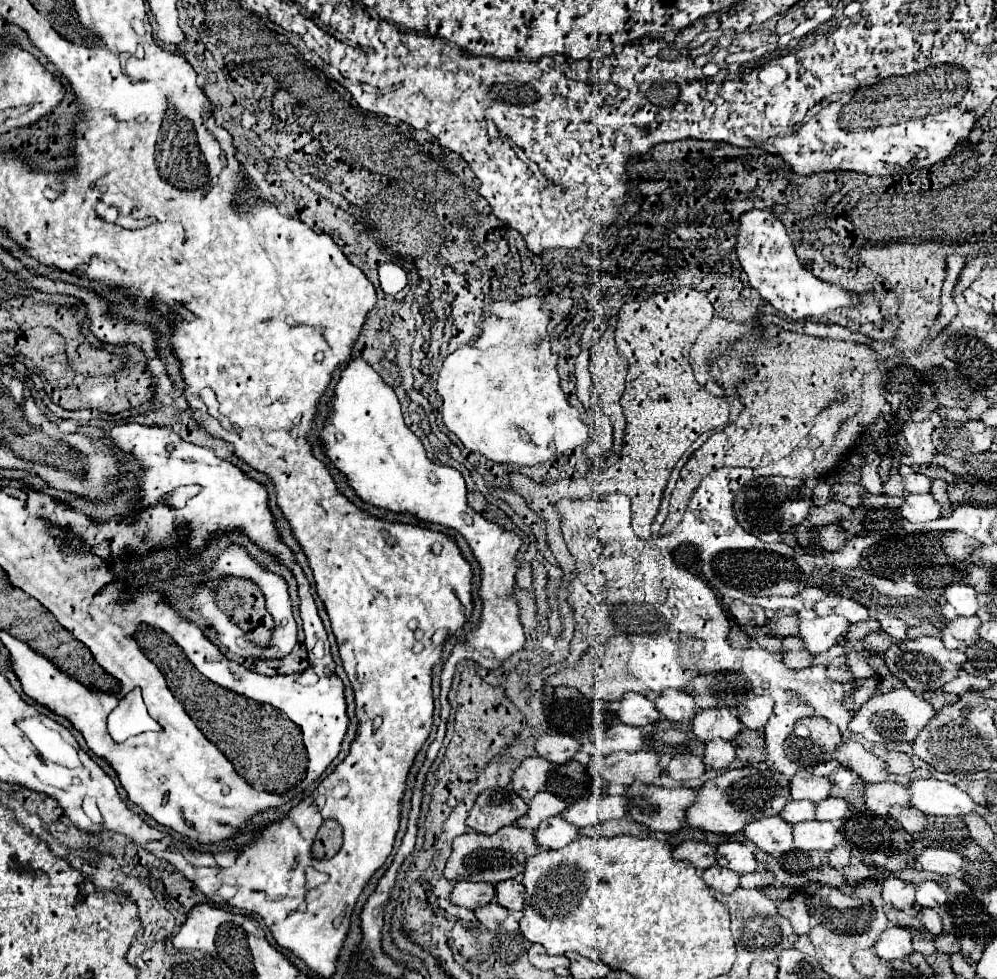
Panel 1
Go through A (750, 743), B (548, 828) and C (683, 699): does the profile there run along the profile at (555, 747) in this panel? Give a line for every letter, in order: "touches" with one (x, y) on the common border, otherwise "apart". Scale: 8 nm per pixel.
A: apart
B: apart
C: apart

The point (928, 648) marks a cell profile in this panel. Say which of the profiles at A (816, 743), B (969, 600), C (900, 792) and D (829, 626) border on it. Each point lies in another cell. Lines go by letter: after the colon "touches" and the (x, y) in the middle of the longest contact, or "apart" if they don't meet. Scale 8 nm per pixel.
A: apart
B: apart
C: apart
D: apart

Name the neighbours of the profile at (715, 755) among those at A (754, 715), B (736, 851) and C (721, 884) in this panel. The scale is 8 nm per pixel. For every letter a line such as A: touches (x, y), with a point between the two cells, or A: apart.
A: apart
B: apart
C: apart

